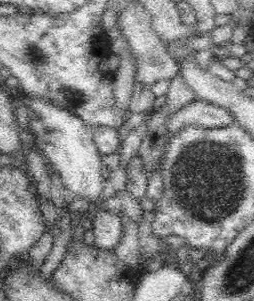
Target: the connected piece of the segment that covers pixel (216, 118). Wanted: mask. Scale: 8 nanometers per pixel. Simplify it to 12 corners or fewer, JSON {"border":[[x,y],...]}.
{"border":[[207,101],[189,103],[169,119],[169,137],[185,123],[211,129],[237,125],[235,111]]}

